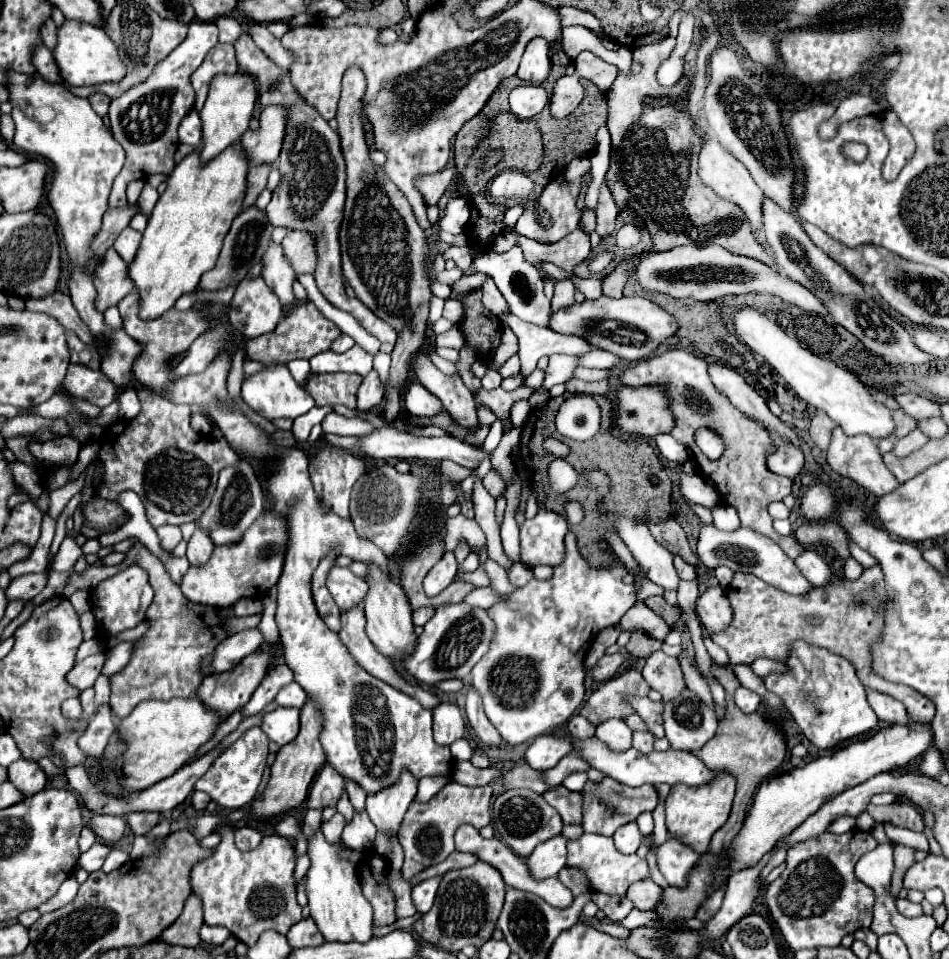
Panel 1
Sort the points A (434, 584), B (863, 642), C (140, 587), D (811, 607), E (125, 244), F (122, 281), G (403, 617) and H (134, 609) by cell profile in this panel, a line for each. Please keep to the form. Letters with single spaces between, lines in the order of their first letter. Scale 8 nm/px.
A
B D
C H
E
F
G

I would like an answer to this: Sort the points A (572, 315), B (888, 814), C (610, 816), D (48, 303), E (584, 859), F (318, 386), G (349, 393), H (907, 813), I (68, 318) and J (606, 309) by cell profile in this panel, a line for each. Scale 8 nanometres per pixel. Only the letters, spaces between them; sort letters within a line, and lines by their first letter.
A J
B H
C
D I
E
F G

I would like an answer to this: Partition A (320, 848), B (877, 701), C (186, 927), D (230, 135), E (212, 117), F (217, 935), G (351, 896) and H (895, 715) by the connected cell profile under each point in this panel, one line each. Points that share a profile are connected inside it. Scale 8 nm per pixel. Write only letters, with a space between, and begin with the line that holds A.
A G
B H
C
D E
F

